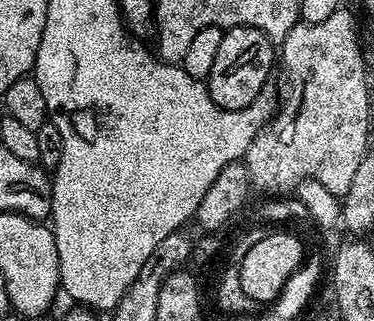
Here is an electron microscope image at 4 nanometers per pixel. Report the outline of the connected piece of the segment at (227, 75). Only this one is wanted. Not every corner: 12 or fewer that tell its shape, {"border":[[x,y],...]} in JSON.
{"border":[[227,28],[204,80],[225,112],[267,87],[276,44],[255,28]]}

